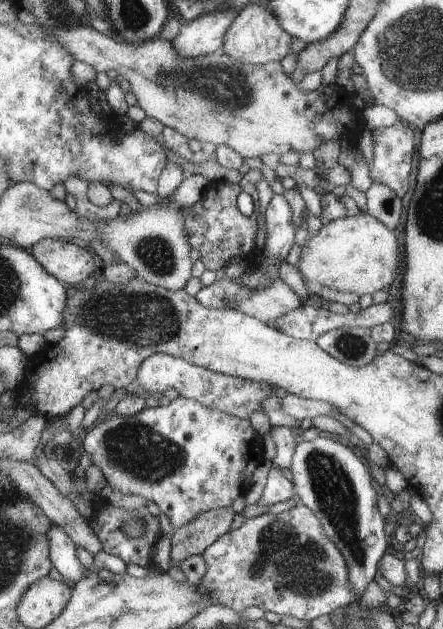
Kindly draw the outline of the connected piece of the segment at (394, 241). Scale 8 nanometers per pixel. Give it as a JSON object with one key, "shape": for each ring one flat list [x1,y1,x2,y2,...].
{"shape":[[369,213,344,217,323,225,316,236,302,246,295,264,309,292,318,294,318,287,360,296,376,294,382,289,394,291,394,276,400,276,404,268,402,242,398,232,382,224]]}

